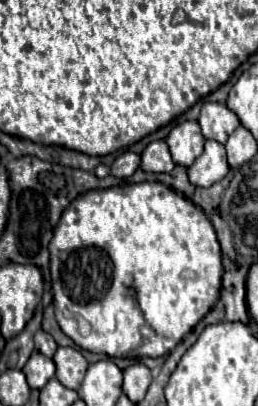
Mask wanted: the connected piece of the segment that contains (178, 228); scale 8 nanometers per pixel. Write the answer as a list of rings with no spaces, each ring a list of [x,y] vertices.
[[[140,182],[140,184],[122,184],[104,190],[88,190],[80,194],[62,214],[54,238],[50,240],[50,270],[52,270],[52,292],[54,292],[54,312],[62,332],[76,342],[76,346],[108,354],[110,358],[142,358],[142,356],[164,356],[176,348],[176,344],[210,312],[210,308],[218,302],[220,284],[222,284],[222,252],[216,240],[216,230],[212,222],[206,218],[202,208],[192,204],[182,194],[176,194],[170,186],[160,182]]]

